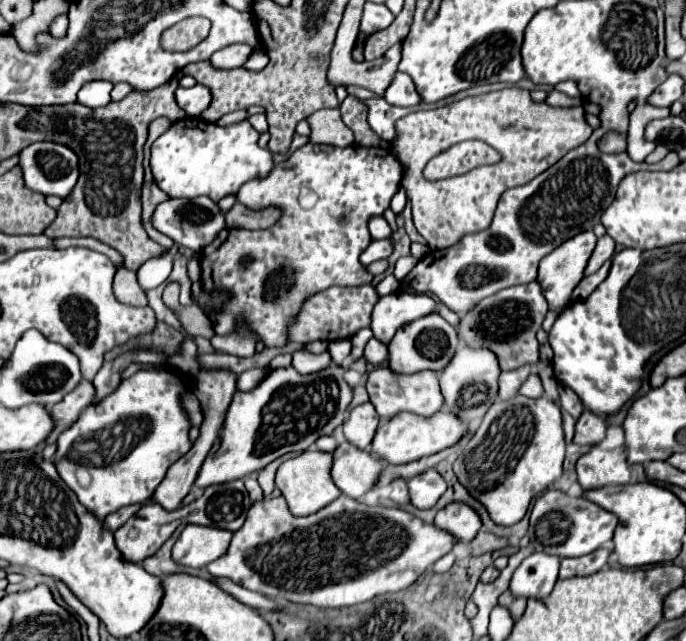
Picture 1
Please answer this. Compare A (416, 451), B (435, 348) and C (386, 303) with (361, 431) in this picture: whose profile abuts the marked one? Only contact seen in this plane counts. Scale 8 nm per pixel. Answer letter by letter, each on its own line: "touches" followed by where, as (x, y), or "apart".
A: touches (374, 434)
B: apart
C: apart

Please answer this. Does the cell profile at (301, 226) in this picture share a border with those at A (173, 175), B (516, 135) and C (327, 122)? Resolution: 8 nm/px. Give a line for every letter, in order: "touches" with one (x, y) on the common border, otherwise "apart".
A: touches (254, 177)
B: touches (398, 161)
C: touches (331, 144)

